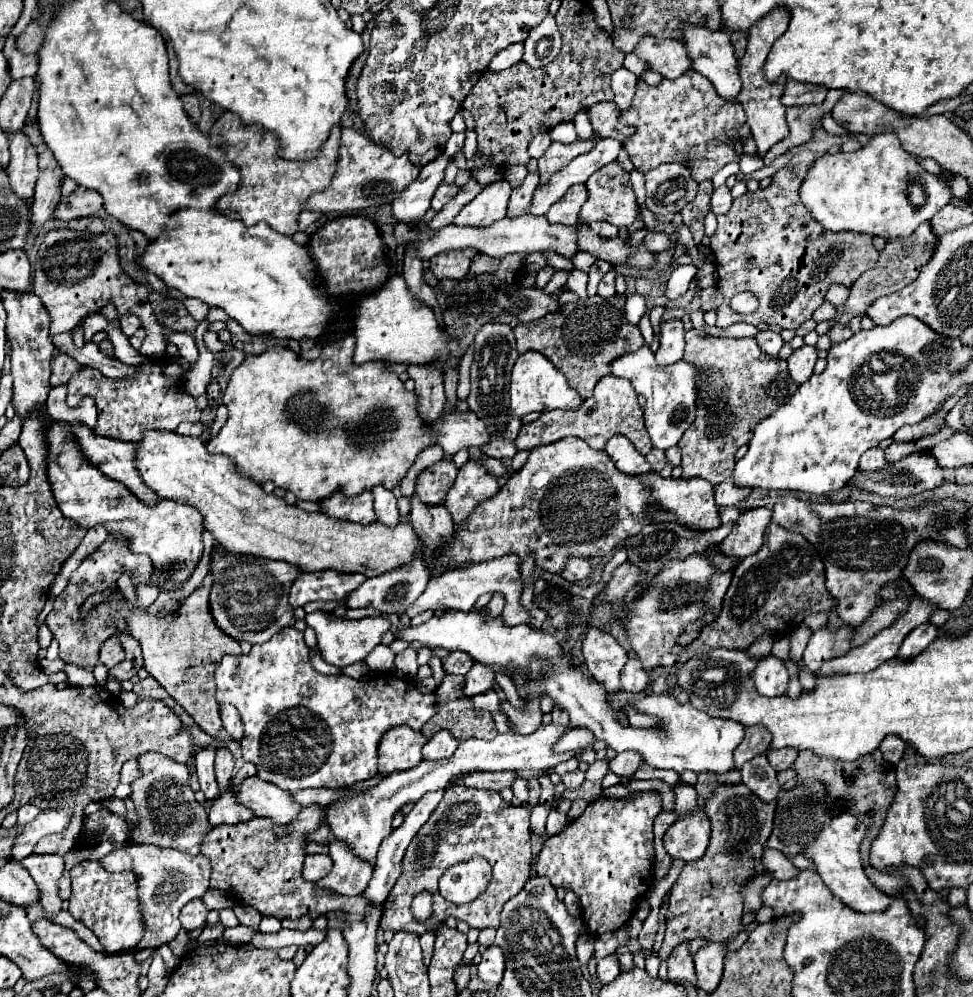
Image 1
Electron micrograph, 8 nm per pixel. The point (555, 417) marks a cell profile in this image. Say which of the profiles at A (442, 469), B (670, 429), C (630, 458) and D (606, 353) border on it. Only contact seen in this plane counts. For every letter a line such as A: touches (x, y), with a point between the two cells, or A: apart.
A: apart
B: touches (627, 380)
C: touches (628, 439)
D: touches (595, 385)

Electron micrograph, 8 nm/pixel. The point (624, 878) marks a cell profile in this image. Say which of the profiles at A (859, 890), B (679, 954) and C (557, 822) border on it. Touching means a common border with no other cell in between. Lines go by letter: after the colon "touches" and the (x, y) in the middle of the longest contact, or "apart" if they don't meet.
A: apart
B: apart
C: touches (561, 831)

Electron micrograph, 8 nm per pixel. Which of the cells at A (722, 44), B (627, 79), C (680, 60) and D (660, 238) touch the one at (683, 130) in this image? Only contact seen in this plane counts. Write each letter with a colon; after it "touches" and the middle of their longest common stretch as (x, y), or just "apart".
A: touches (712, 83)
B: touches (632, 98)
C: touches (678, 76)
D: apart

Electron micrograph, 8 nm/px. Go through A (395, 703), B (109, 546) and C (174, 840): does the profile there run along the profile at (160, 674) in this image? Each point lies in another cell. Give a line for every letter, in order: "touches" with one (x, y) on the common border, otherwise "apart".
A: touches (214, 676)
B: touches (131, 574)
C: apart

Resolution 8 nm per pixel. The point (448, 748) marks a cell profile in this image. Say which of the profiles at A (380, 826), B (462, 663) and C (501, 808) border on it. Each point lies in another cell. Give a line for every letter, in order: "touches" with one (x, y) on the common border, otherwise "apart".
A: touches (443, 758)
B: apart
C: apart

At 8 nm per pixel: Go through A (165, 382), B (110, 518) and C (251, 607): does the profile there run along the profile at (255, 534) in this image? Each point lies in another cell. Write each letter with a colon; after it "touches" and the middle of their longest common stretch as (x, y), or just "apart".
A: touches (153, 429)
B: touches (189, 504)
C: touches (262, 557)

